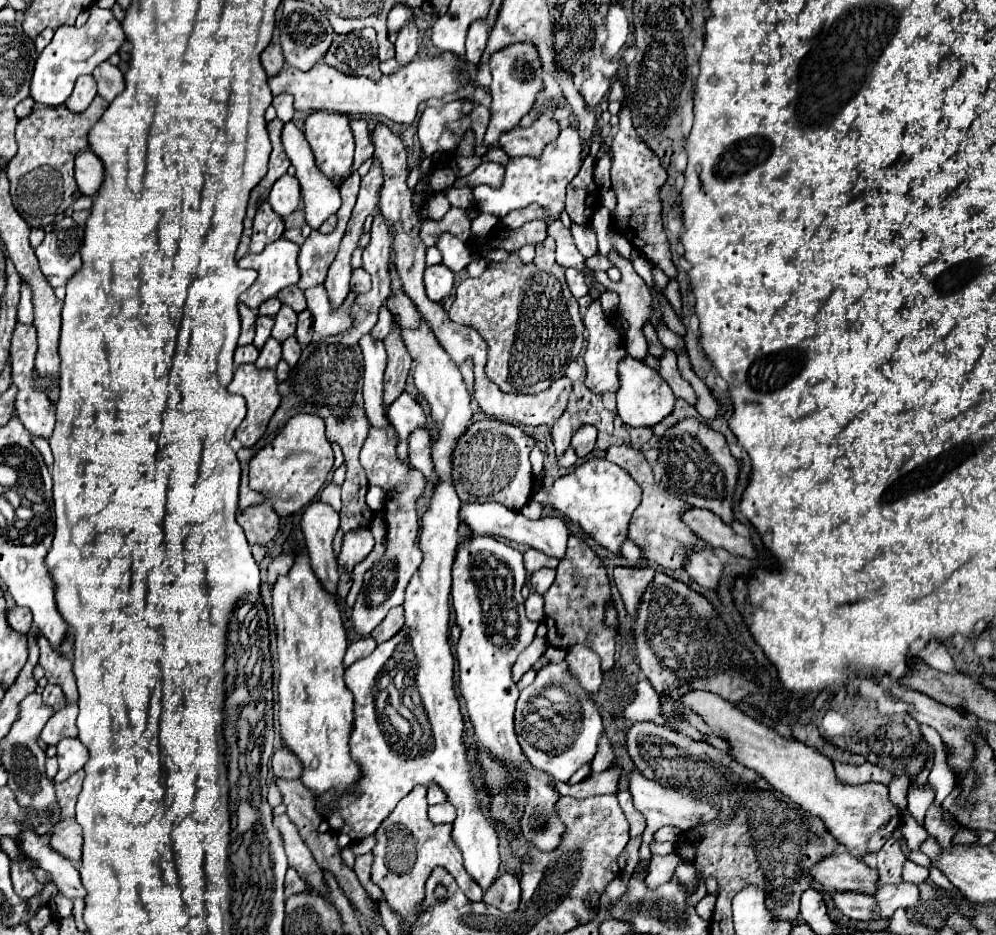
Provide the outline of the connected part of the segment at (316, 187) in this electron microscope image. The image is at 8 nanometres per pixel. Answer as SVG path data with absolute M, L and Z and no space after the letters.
M286 123L284 131L282 131L282 143L286 147L286 155L290 159L290 163L296 167L296 179L300 181L300 189L302 189L302 201L304 201L304 219L312 229L318 229L320 223L324 223L330 215L334 215L340 207L340 193L338 187L334 187L330 183L330 179L326 179L320 169L316 167L312 149L308 147L308 141L304 137L304 133L294 125L294 123Z

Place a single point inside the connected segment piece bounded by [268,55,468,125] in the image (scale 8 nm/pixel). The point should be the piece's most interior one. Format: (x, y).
(396, 96)

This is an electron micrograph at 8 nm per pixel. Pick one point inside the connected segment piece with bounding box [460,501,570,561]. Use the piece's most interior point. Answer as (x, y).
(549, 534)

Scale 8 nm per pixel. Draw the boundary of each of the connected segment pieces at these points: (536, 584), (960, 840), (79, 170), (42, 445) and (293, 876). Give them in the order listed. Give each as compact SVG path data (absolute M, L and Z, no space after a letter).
M540 569L540 571L536 571L536 573L530 577L532 589L534 589L538 595L544 595L544 593L550 589L550 585L554 583L554 575L556 575L556 571L552 571L552 569Z
M961 831L957 832L952 840L952 844L973 844L979 842L979 834L977 831Z
M78 151L74 157L74 171L76 171L78 189L84 195L94 197L104 179L104 167L100 159L92 151Z
M32 437L33 445L39 450L42 454L43 459L47 466L52 466L53 464L53 455L49 445L49 439L44 439L43 437Z
M288 867L288 871L286 871L284 887L286 887L286 891L284 891L286 897L296 895L296 893L312 893L312 891L314 891L314 889L312 889L304 879L298 877L298 873L296 873L292 867Z

